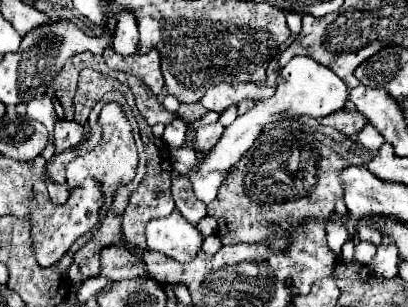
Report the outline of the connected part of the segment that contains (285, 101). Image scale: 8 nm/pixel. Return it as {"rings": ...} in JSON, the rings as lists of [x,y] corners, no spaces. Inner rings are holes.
{"rings":[[[306,57],[290,59],[290,63],[282,71],[278,71],[276,83],[278,85],[276,85],[274,95],[270,99],[258,101],[248,113],[240,115],[230,127],[226,127],[222,139],[216,143],[214,149],[210,149],[210,155],[206,155],[198,161],[198,171],[188,173],[188,177],[192,179],[192,187],[194,187],[196,197],[200,201],[204,201],[206,205],[216,199],[216,193],[218,193],[222,179],[226,179],[226,175],[230,173],[230,167],[252,147],[252,143],[262,133],[264,125],[274,123],[274,121],[294,119],[300,115],[322,119],[330,113],[342,111],[348,101],[346,83],[342,79],[338,79],[336,73],[332,73],[328,67],[322,67],[314,59],[306,59]]]}

